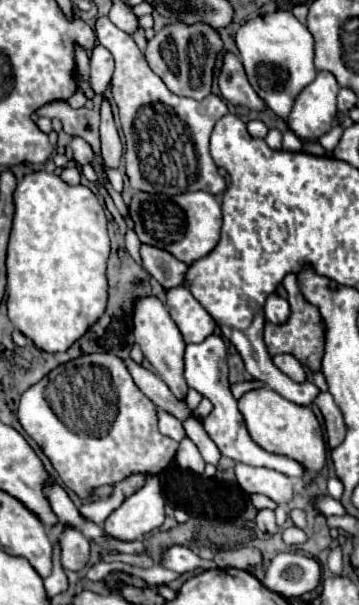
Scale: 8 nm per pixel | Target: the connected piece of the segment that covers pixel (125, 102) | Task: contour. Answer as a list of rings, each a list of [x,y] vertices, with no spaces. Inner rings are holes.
[[[98,18],[94,30],[98,42],[110,50],[116,62],[110,86],[126,138],[126,174],[130,186],[148,194],[168,196],[190,190],[204,190],[208,194],[224,192],[226,182],[210,156],[210,134],[214,124],[228,112],[226,102],[216,94],[194,100],[170,92],[150,70],[130,34],[114,26],[108,18]]]

